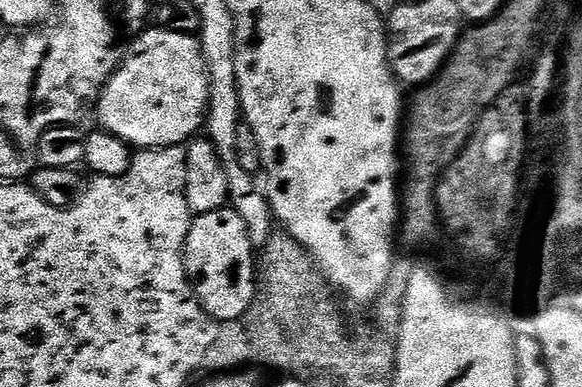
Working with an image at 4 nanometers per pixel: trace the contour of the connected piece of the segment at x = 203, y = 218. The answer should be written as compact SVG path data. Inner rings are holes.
M223 208L193 215L182 255L190 287L204 312L219 324L245 319L256 297L256 248L240 213Z

